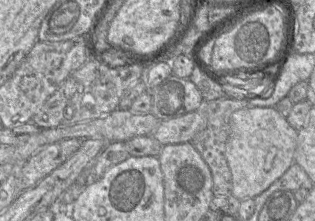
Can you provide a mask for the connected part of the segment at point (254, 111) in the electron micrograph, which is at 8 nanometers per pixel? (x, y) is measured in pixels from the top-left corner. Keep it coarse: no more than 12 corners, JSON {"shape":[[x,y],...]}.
{"shape":[[275,107],[232,113],[231,195],[255,198],[294,163],[298,130]]}

